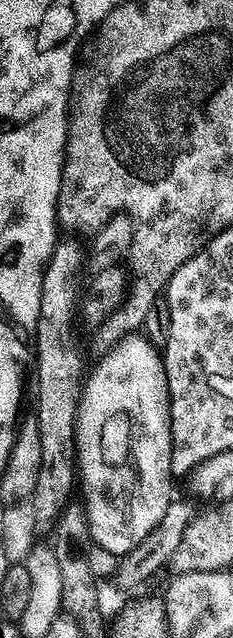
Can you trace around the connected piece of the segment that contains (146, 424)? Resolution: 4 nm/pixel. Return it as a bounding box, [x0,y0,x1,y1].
[76,334,174,558]

